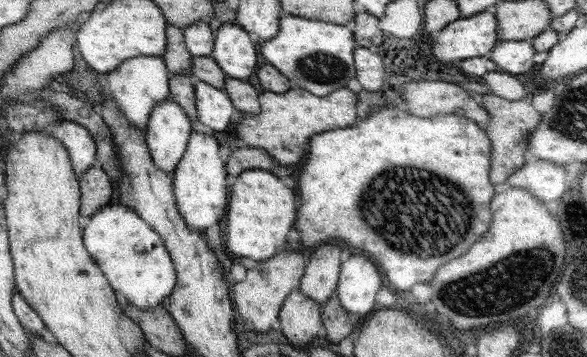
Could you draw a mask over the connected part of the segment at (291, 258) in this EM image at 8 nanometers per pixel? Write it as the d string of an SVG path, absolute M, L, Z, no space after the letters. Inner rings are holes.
M282 252L272 258L258 261L252 270L247 270L242 282L231 287L232 298L249 332L266 332L280 319L281 306L291 293L301 288L301 278L305 276L304 268L306 266L302 254Z

